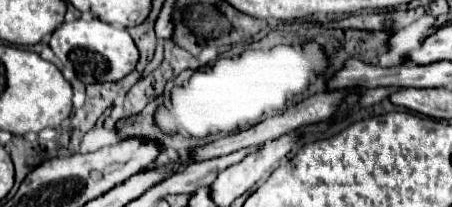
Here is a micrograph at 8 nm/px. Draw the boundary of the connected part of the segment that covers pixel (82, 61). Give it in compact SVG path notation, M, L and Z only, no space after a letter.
M73 20L61 24L49 40L51 50L59 58L59 62L73 70L83 82L117 82L125 78L139 60L139 50L133 42L133 38L123 30L115 28L101 20Z

